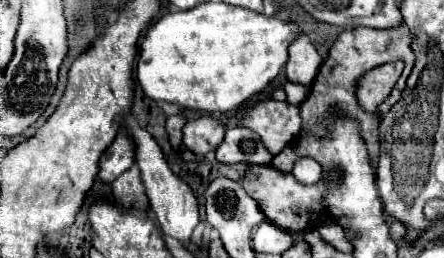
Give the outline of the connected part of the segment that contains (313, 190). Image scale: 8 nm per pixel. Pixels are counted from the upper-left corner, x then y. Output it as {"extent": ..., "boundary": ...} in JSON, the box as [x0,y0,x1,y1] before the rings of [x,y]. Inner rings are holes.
{"extent":[242,166,326,232],"boundary":[[[250,166],[250,170],[246,172],[244,180],[242,180],[242,186],[244,190],[254,198],[258,200],[258,204],[262,206],[266,218],[288,230],[288,232],[304,232],[304,230],[312,230],[312,220],[308,216],[308,208],[320,208],[320,198],[322,198],[322,192],[326,190],[326,184],[322,184],[322,180],[314,186],[304,186],[300,184],[294,176],[286,176],[286,174],[280,174],[278,170],[274,170],[272,166]],[[302,220],[302,224],[300,224]]]}

